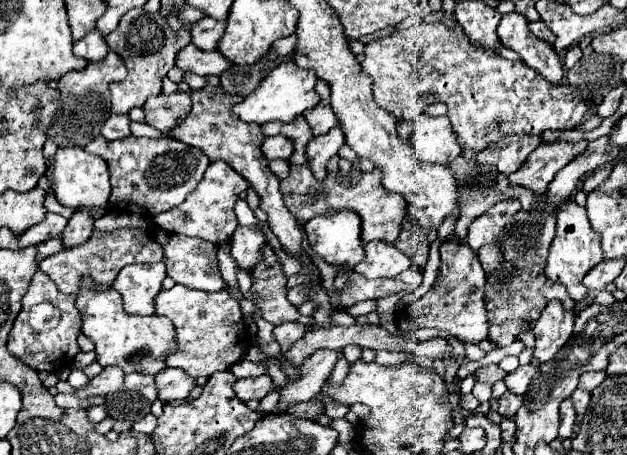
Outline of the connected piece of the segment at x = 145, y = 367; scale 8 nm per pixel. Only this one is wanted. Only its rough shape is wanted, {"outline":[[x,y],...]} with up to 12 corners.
{"outline":[[81,279],[75,307],[99,365],[155,375],[171,319],[129,315],[113,285]]}

